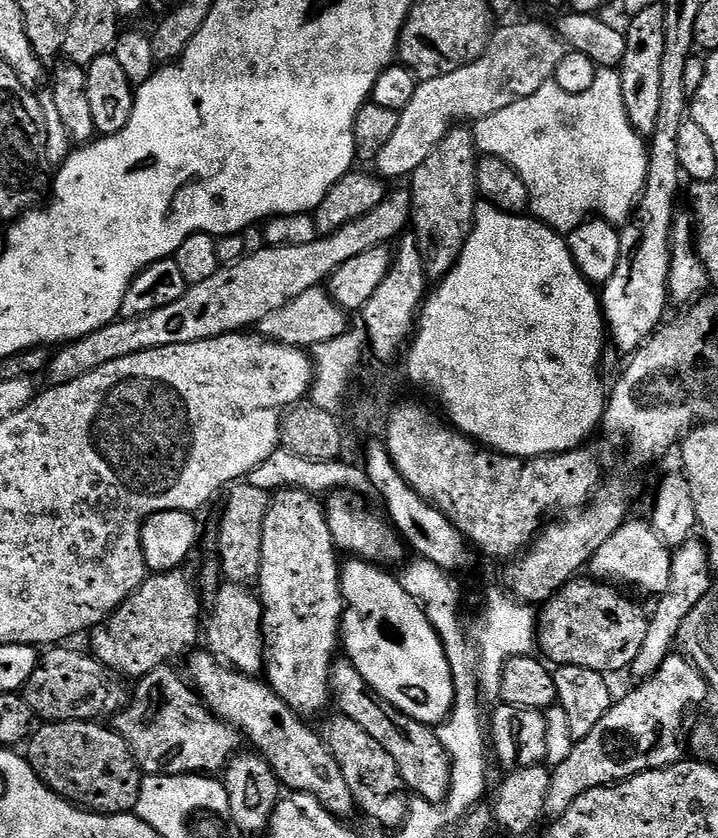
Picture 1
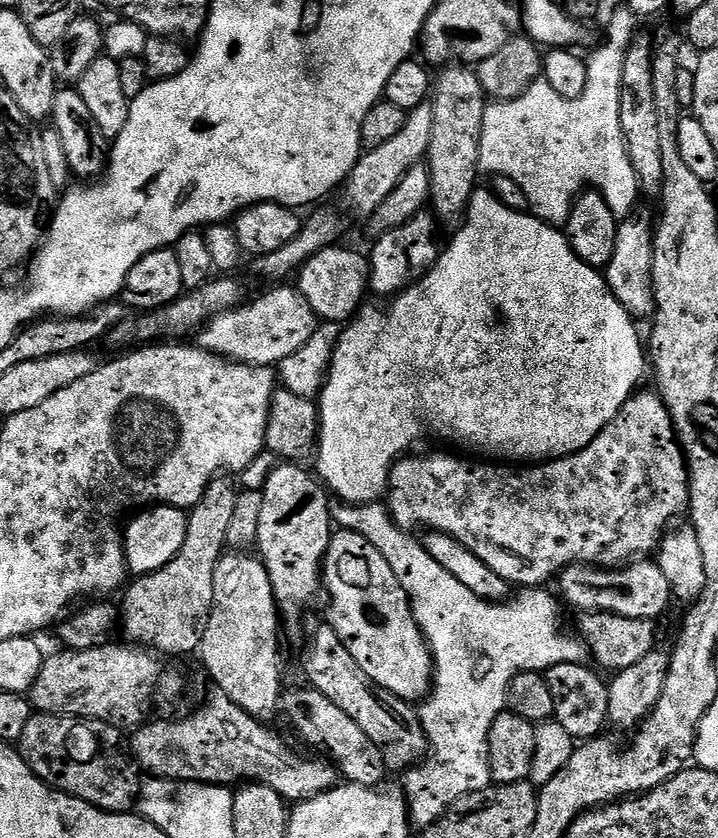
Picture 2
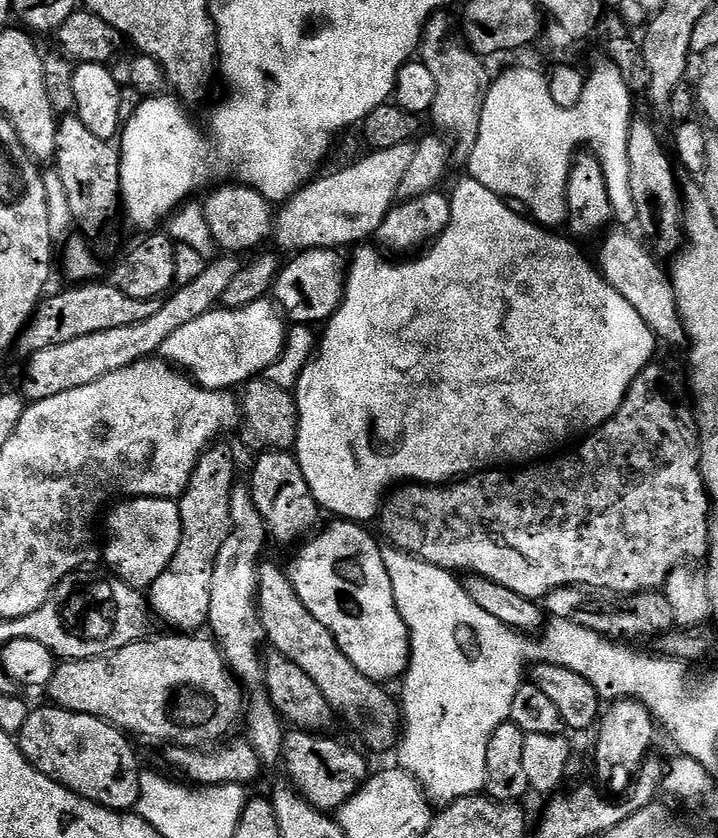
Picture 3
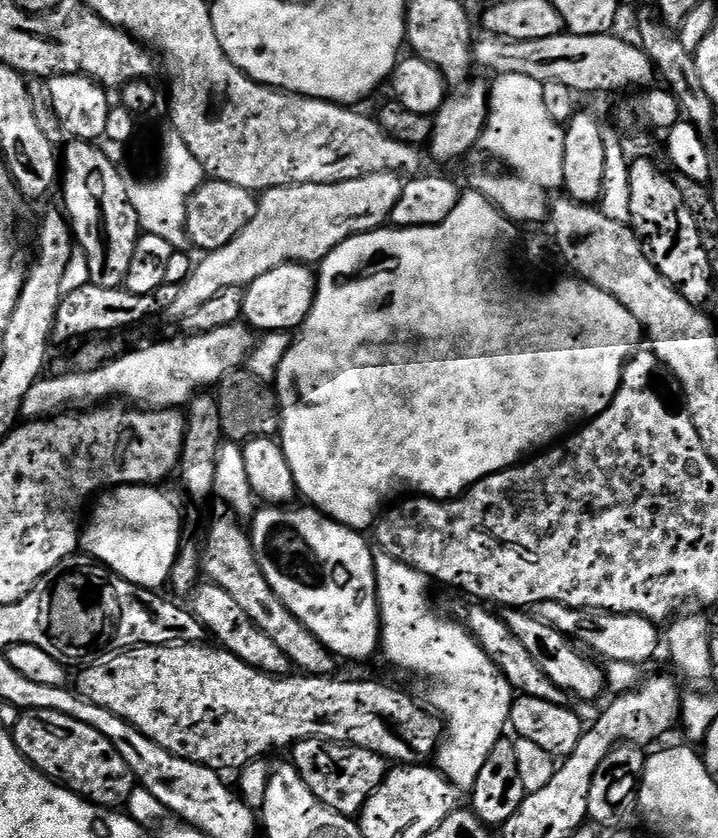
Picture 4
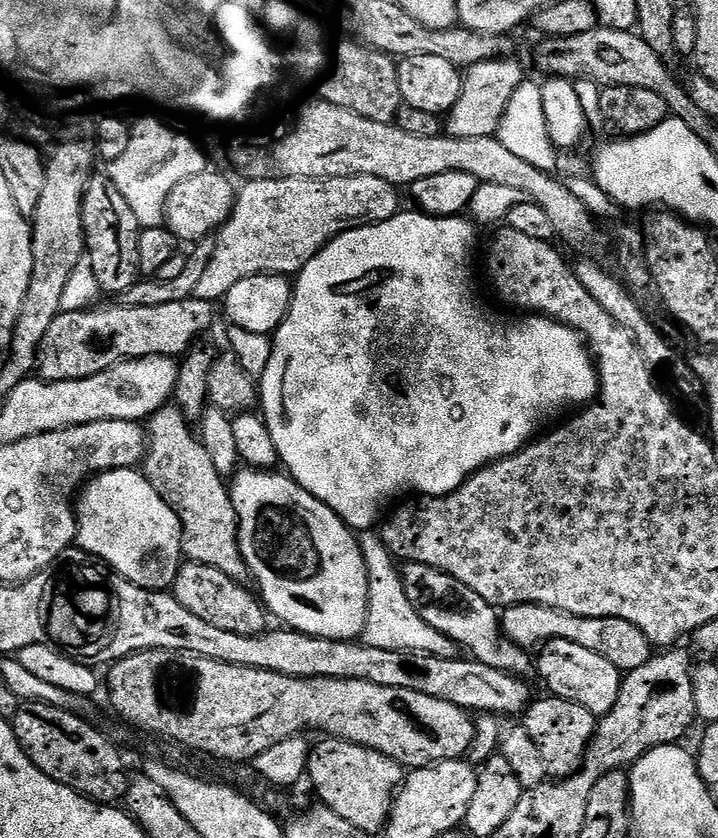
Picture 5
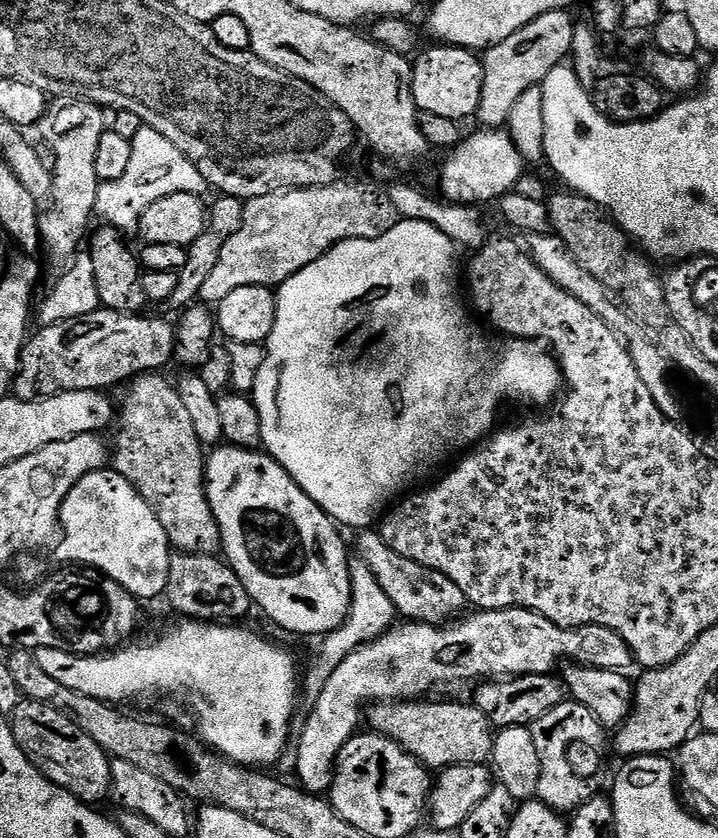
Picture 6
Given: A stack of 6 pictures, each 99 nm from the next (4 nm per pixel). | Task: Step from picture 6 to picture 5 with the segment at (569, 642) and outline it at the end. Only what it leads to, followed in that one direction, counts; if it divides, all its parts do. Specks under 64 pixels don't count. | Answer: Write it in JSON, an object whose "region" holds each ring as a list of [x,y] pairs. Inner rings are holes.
{"region":[[[515,604],[513,608],[503,609],[502,631],[517,648],[525,650],[539,649],[550,640],[578,642],[578,646],[586,646],[586,650],[594,650],[594,654],[602,654],[606,662],[614,662],[614,666],[624,674],[638,670],[638,666],[646,666],[646,662],[654,655],[654,646],[648,641],[646,634],[642,634],[638,626],[630,626],[630,622],[622,622],[622,618],[582,618],[559,612],[557,608],[544,608],[540,604]]]}

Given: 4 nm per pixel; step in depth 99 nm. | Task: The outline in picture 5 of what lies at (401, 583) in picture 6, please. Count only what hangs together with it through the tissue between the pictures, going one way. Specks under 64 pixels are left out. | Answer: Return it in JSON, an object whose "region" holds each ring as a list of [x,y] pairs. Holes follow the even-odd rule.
{"region":[[[421,564],[403,565],[400,573],[402,586],[406,592],[406,598],[410,600],[410,606],[438,634],[452,641],[453,644],[464,648],[469,657],[494,670],[508,672],[511,676],[527,677],[533,671],[534,660],[523,648],[517,648],[511,643],[502,631],[502,616],[495,604],[486,602],[470,590],[470,586],[462,586],[458,578],[450,578],[440,570],[434,570]],[[464,647],[464,648],[463,648]],[[529,656],[529,657],[528,657]]]}

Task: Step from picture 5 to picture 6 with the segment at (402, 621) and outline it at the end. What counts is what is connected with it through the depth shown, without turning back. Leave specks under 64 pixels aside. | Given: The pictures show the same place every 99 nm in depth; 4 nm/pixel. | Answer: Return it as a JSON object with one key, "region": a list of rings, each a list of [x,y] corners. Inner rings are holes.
{"region":[[[352,558],[349,559],[348,569],[352,579],[352,605],[342,626],[323,637],[324,645],[320,648],[320,657],[312,664],[312,672],[316,676],[320,676],[319,678],[327,678],[330,674],[334,674],[335,668],[351,652],[363,644],[379,639],[398,620],[396,608],[390,602],[390,598],[386,596],[386,590],[382,590],[382,586],[378,586],[370,566],[366,566],[366,562],[362,562],[358,558]]]}

